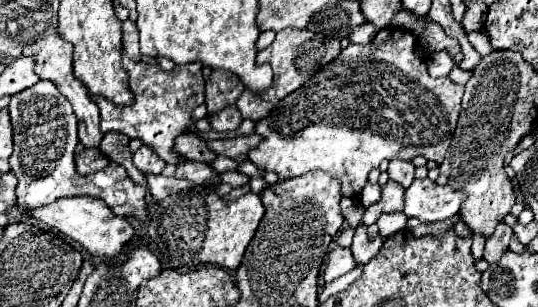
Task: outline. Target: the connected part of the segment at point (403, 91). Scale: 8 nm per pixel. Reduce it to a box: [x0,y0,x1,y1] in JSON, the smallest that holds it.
[249,28,463,200]

